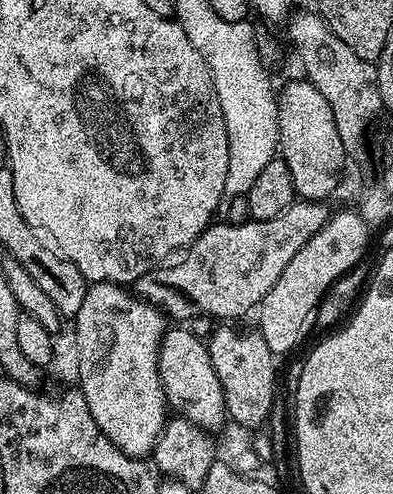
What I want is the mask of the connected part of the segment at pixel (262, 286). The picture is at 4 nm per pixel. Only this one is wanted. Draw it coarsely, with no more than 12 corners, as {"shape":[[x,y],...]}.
{"shape":[[322,201],[209,224],[134,292],[169,318],[240,317],[322,231]]}

